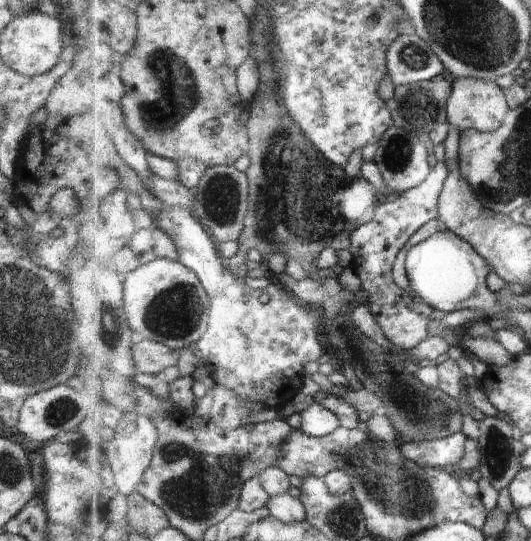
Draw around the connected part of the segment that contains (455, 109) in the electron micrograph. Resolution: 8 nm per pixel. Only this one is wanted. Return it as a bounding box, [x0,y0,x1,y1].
[447,78,511,132]

